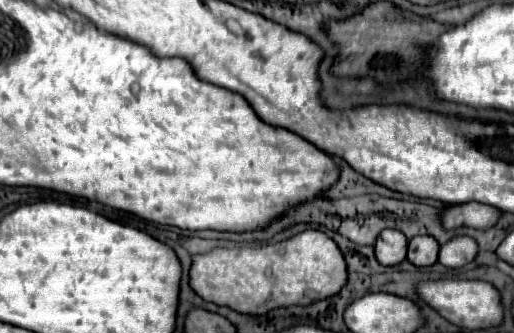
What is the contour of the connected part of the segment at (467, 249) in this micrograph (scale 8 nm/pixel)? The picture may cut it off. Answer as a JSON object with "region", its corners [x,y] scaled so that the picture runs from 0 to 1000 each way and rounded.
{"region":[[[885,709],[854,745],[854,787],[874,805],[897,805],[928,763],[928,727],[912,709]]]}

